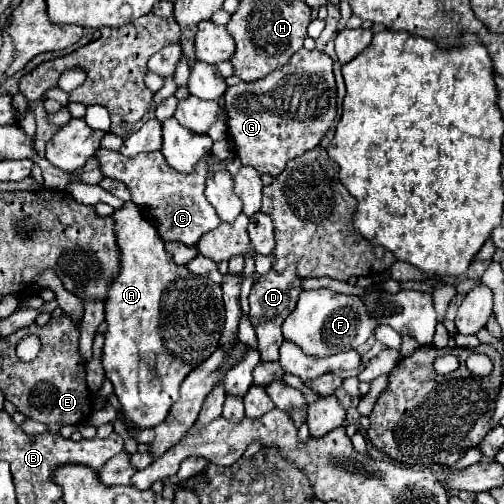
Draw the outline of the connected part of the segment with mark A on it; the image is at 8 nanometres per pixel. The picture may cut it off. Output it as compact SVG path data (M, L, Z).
M133 202L115 210L113 220L121 250L121 272L105 300L109 328L103 346L103 366L113 382L123 416L127 416L125 424L131 424L131 428L153 428L167 418L185 376L217 350L225 308L221 288L177 266L167 256L155 226L143 218Z

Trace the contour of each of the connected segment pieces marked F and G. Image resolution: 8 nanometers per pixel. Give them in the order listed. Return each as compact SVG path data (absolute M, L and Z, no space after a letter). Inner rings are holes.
M329 288L303 290L299 294L297 308L283 322L285 340L295 342L309 356L331 356L361 346L377 330L379 322L371 316L365 302L359 296L337 294Z
M301 48L283 68L273 70L269 76L227 88L229 136L243 164L257 168L261 174L279 176L289 160L323 140L337 116L337 88L331 66L331 58L323 52ZM263 94L269 94L269 106L261 100Z

